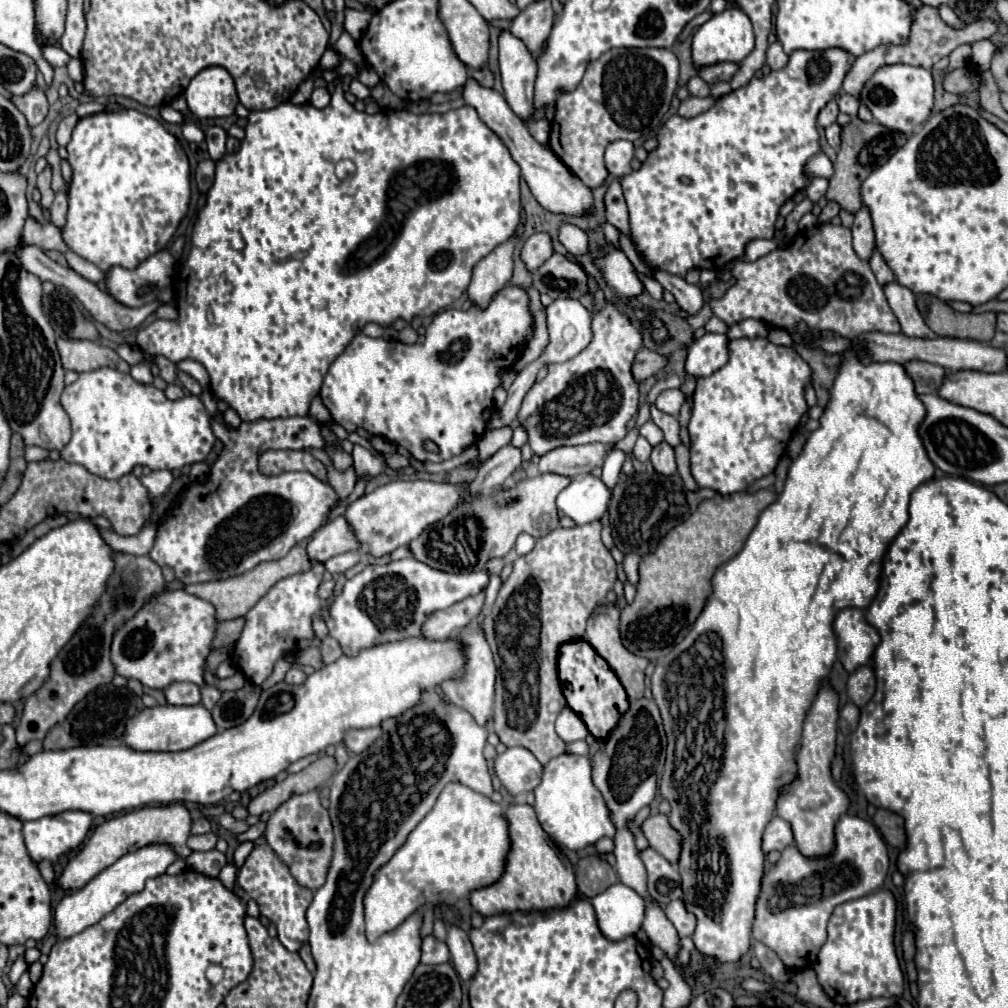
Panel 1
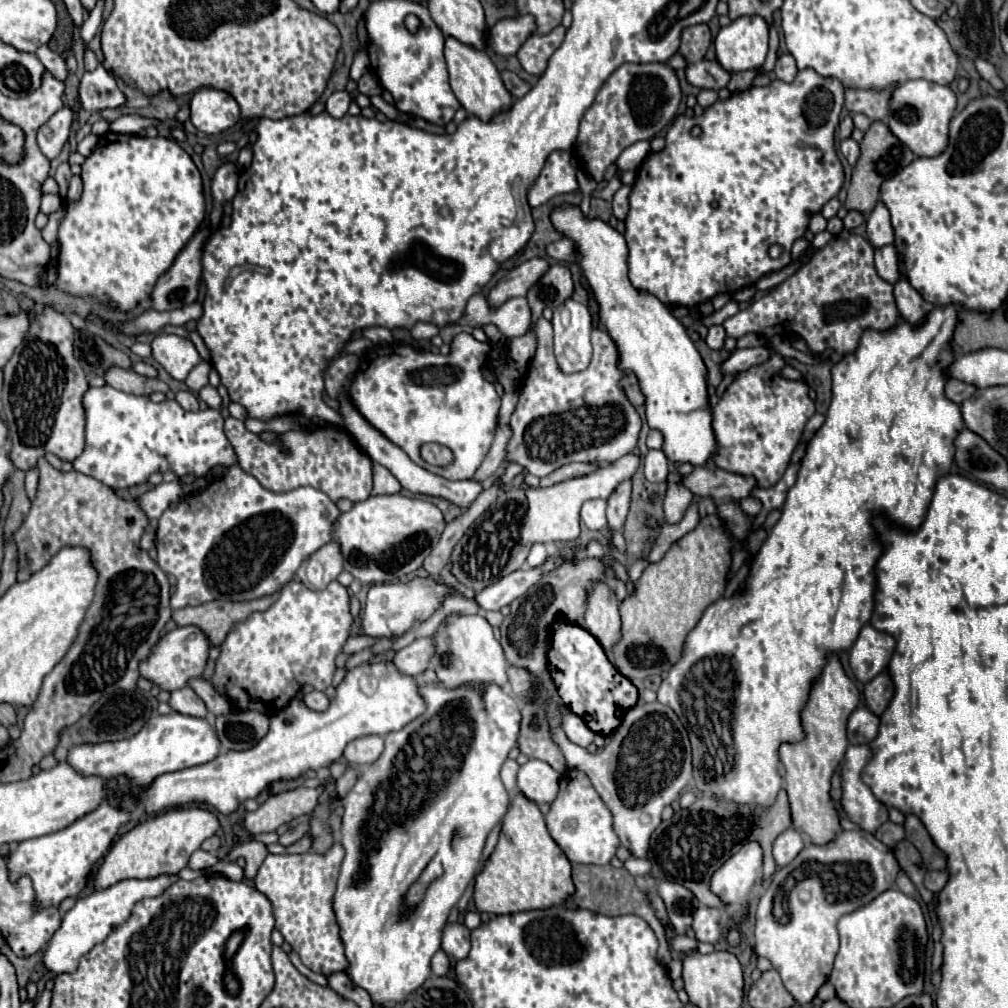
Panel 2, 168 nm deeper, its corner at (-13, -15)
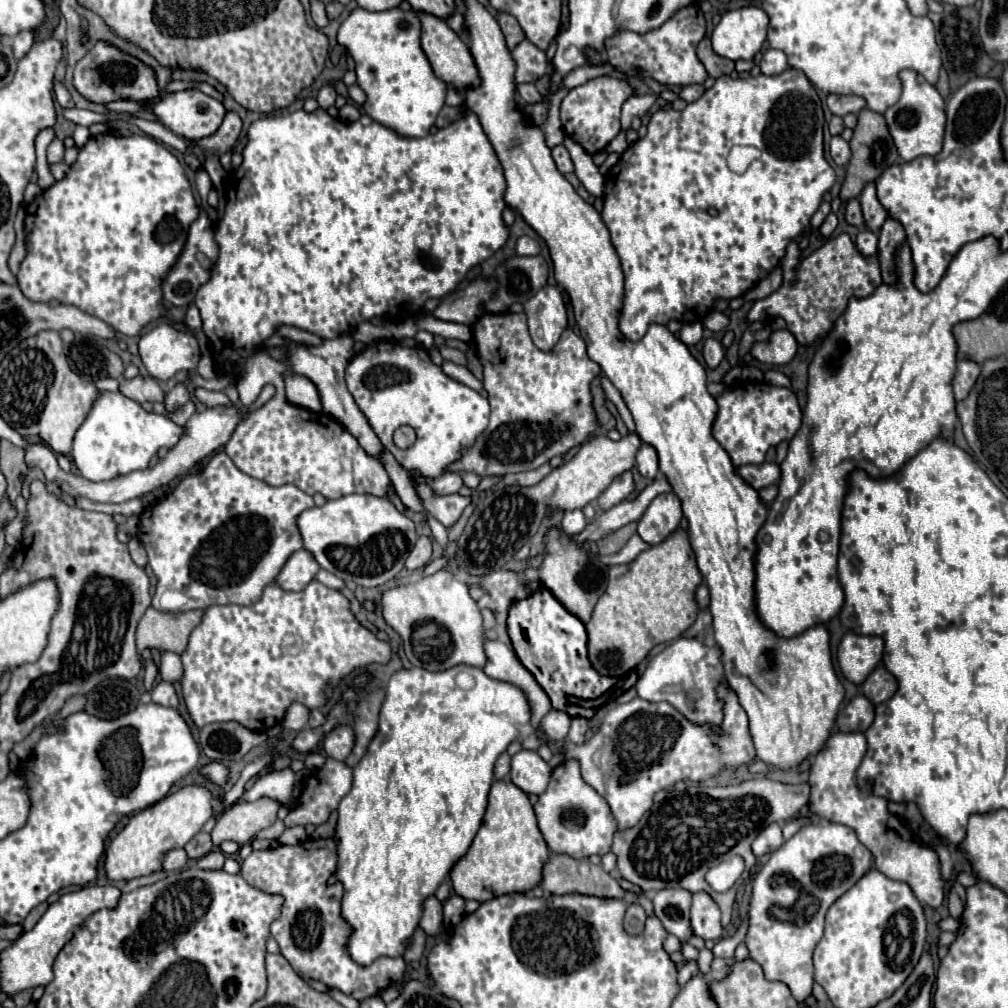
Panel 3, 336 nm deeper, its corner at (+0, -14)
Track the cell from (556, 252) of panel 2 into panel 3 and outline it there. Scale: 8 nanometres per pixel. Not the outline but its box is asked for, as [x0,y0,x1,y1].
[516,236,540,256]

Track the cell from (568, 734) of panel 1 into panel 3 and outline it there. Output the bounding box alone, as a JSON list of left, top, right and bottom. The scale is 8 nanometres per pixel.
[542,710,572,740]

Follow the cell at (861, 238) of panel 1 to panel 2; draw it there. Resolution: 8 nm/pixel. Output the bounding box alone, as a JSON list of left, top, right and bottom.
[867,201,895,247]

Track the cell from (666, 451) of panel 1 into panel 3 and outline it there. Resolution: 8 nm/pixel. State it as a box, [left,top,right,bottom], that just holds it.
[638,492,682,544]

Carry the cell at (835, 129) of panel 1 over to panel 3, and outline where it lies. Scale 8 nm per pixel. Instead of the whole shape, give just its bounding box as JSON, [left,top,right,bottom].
[830,136,850,166]

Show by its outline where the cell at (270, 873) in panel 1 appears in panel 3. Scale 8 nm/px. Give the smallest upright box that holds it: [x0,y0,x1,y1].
[240,838,406,1000]

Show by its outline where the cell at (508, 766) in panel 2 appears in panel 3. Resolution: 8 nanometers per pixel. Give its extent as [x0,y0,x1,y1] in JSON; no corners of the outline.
[494,752,510,780]

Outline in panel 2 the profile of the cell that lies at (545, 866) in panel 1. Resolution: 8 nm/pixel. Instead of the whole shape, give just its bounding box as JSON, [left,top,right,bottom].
[473,793,575,915]

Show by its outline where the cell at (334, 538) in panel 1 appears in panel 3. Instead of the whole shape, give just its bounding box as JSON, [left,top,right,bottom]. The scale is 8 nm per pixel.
[276,550,320,590]

